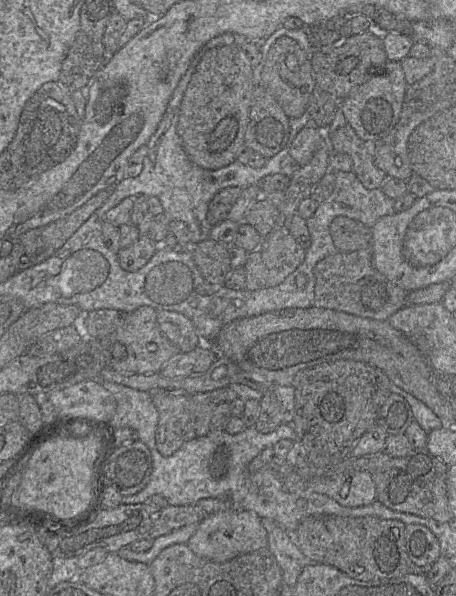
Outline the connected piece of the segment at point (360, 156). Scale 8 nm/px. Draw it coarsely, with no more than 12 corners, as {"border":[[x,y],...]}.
{"border":[[346,124],[330,137],[333,152],[347,154],[367,189],[388,178],[375,165],[375,141]]}

